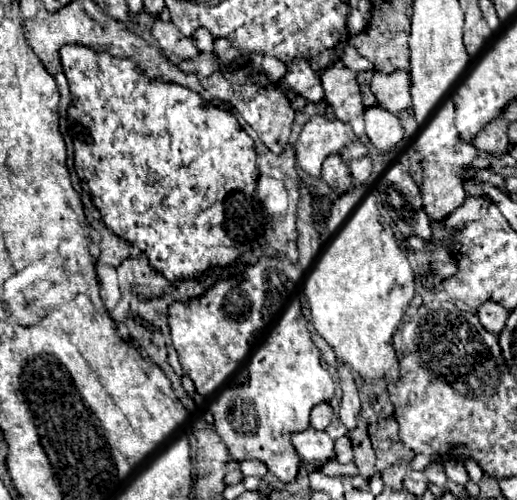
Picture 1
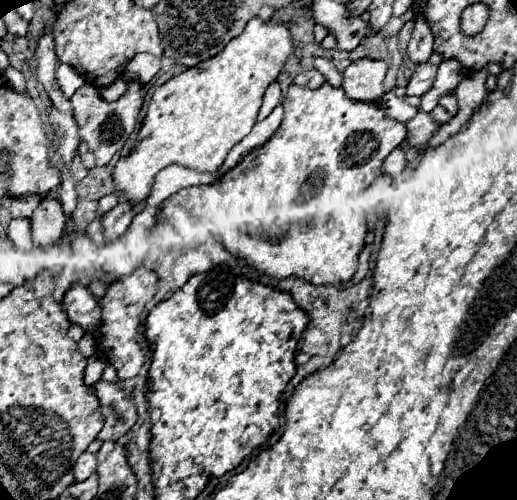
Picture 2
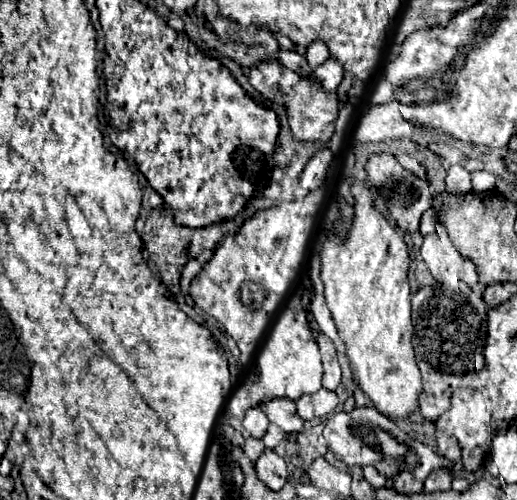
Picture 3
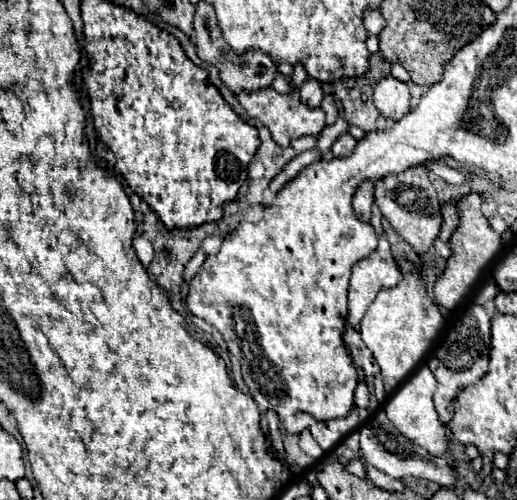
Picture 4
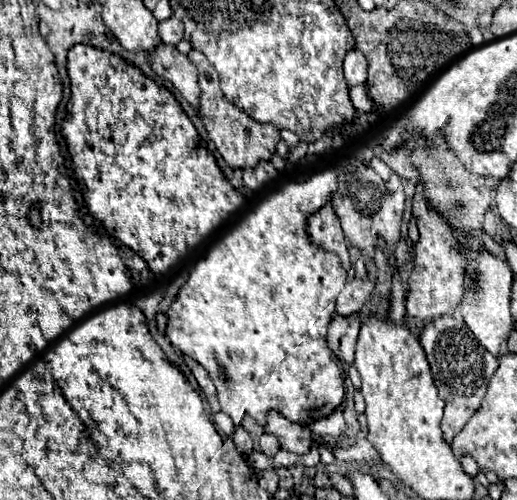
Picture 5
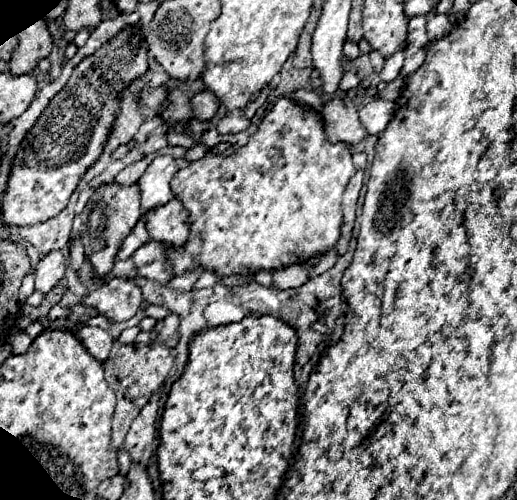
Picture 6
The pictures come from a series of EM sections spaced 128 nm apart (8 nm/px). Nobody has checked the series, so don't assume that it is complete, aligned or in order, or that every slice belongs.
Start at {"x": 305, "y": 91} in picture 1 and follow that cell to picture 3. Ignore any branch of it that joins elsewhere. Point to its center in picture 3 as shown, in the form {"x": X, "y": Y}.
{"x": 330, "y": 76}

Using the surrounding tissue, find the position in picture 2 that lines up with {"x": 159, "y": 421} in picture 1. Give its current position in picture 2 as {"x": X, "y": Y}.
{"x": 430, "y": 241}

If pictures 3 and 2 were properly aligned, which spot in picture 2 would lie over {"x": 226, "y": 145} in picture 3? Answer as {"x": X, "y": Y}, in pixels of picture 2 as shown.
{"x": 212, "y": 335}

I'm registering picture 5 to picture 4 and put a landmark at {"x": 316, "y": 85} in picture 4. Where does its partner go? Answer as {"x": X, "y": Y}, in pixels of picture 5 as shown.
{"x": 313, "y": 148}

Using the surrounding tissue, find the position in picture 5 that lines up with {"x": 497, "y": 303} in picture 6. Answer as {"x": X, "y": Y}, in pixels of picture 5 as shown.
{"x": 26, "y": 415}

